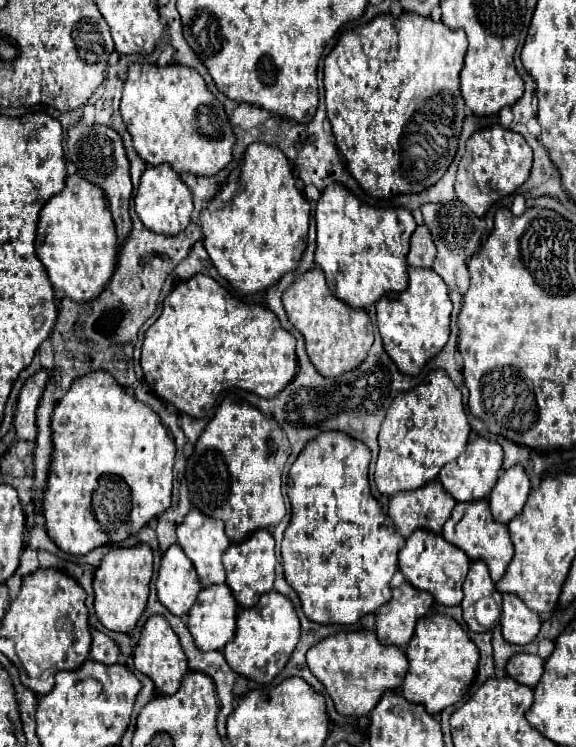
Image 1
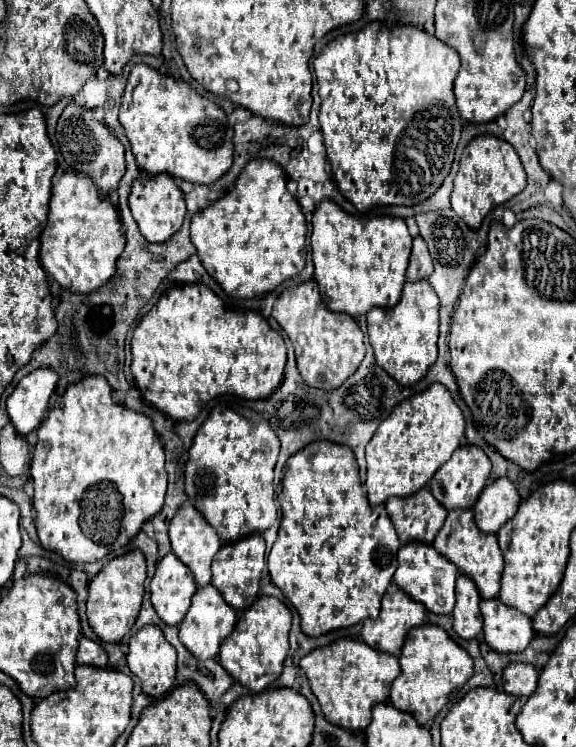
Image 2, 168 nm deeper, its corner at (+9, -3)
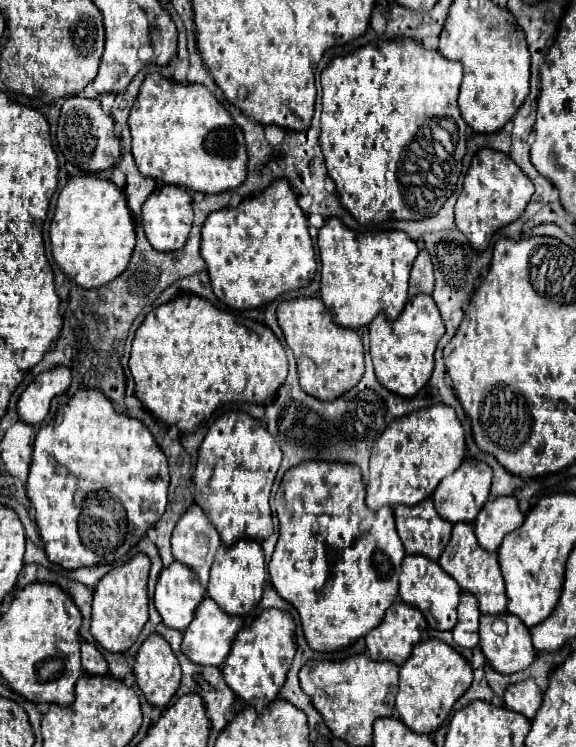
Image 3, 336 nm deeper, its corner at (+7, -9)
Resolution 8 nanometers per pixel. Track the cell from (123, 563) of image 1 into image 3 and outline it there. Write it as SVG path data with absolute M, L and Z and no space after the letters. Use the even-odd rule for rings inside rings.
M136 555L128 563L112 569L106 573L96 589L94 589L94 601L92 601L92 635L94 639L112 653L124 653L132 647L132 643L138 639L138 633L148 621L148 571L150 561L148 555Z

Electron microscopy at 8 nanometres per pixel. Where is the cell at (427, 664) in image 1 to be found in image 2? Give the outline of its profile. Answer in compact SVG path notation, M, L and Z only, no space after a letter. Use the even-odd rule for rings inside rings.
M422 625L410 631L400 653L400 667L402 673L392 683L390 703L400 711L412 713L418 725L432 721L448 703L450 693L456 687L462 687L472 675L470 655L466 655L466 651L438 625Z

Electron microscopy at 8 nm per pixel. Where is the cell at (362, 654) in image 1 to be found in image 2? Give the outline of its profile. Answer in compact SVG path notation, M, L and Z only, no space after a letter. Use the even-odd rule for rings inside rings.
M338 639L328 647L314 649L300 659L300 667L308 677L326 721L350 731L370 725L372 707L390 699L392 681L400 675L396 657L376 651L356 639Z

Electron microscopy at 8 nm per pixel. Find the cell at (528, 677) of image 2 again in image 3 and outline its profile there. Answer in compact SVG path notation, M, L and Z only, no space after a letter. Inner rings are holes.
M524 679L520 683L514 683L504 693L504 705L512 711L518 711L532 719L542 703L542 691L534 683L534 679Z

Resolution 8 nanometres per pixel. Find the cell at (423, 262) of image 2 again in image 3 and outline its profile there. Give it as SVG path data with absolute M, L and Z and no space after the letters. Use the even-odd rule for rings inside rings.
M422 249L412 265L412 273L410 273L410 297L414 297L416 293L432 293L434 289L434 273L432 273L432 261L430 261L430 253L426 249Z

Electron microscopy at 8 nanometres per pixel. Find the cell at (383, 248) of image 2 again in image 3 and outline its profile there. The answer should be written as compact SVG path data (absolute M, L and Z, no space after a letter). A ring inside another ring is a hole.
M328 217L318 233L318 249L322 261L320 297L336 321L336 325L360 329L384 313L394 321L408 299L408 275L418 255L418 247L404 231L356 233L338 217Z

